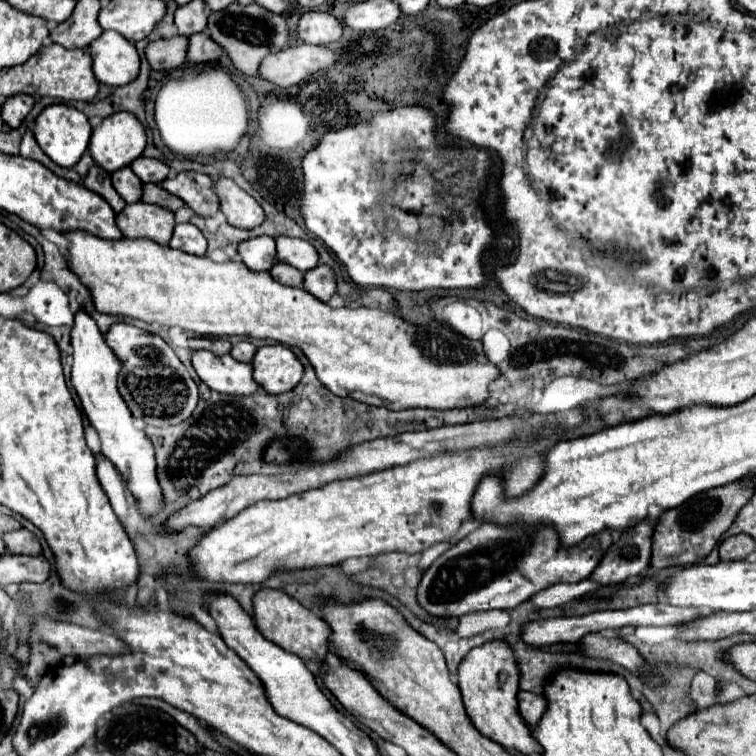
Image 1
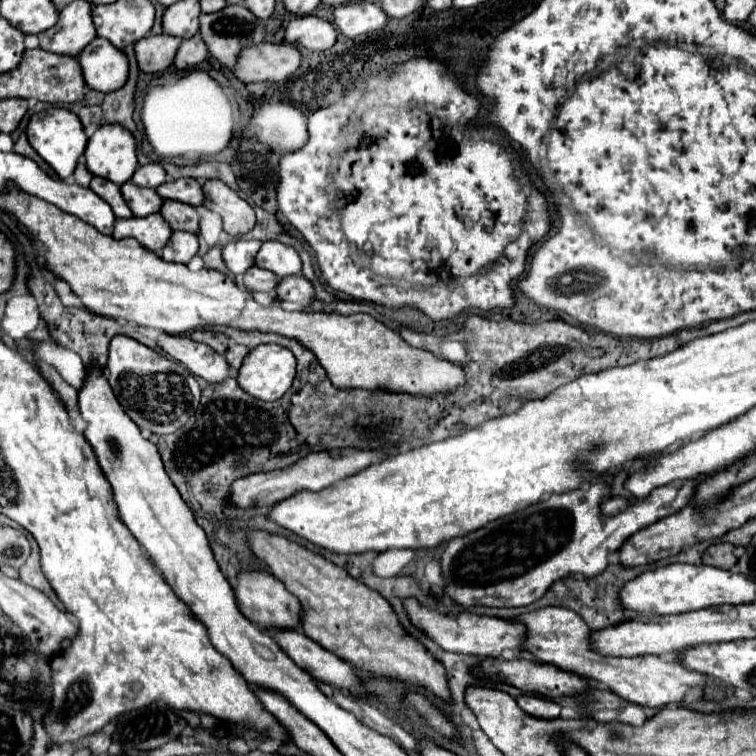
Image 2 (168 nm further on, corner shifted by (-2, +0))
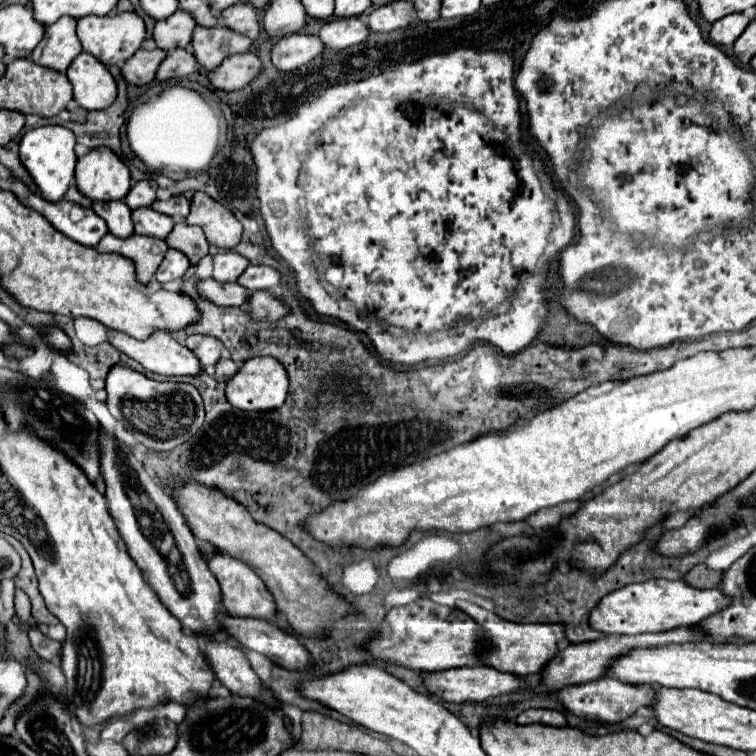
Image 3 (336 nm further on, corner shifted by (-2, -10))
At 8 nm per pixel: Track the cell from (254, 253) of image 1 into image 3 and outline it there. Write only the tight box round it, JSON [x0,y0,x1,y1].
[212,252,250,282]

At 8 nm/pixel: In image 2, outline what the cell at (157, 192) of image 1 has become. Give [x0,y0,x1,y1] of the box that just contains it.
[160,200,200,234]

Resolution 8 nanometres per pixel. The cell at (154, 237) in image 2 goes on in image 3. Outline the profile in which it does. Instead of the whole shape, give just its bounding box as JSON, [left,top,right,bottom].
[96,232,168,284]

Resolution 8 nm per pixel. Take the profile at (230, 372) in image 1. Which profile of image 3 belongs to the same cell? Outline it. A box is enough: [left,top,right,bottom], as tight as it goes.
[110,332,204,376]

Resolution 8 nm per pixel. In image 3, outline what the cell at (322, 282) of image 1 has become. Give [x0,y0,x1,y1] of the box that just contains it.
[250,290,290,322]

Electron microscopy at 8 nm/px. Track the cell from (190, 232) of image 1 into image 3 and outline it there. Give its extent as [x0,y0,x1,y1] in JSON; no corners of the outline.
[156,248,190,284]

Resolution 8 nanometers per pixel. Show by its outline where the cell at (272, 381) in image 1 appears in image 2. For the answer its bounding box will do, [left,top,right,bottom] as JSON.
[236,344,296,400]

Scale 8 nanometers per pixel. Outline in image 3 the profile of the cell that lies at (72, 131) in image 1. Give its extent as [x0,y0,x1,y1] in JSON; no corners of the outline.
[20,126,76,202]

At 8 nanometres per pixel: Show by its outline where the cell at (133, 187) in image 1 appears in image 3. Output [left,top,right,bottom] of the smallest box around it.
[132,206,174,240]

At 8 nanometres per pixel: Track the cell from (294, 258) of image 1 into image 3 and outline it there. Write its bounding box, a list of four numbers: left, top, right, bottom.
[238,264,282,292]

